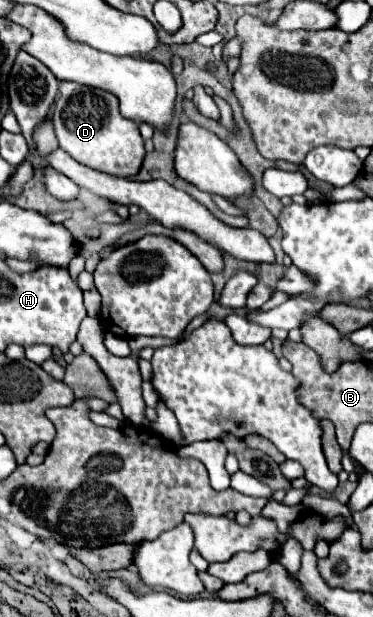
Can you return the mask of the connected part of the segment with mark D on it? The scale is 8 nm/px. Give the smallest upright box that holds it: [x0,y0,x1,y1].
[52,82,144,178]

